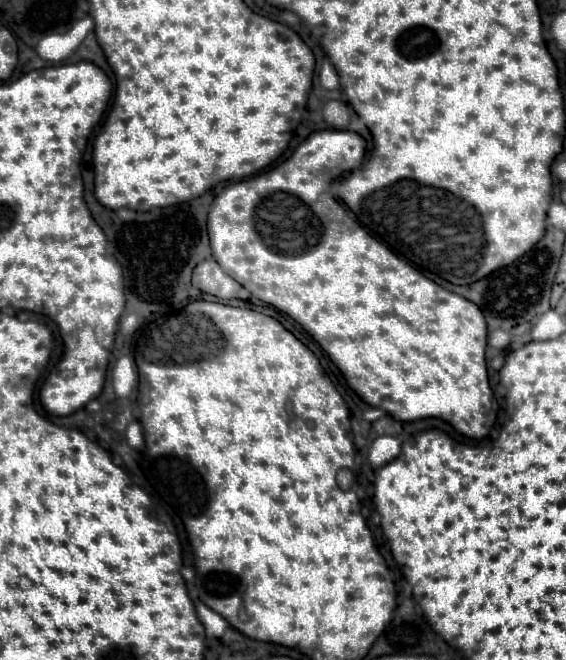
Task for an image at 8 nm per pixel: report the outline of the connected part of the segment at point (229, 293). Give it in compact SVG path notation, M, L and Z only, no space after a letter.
M213 259L197 263L197 267L193 269L191 285L201 293L219 299L249 299L249 293L235 279L231 279Z

